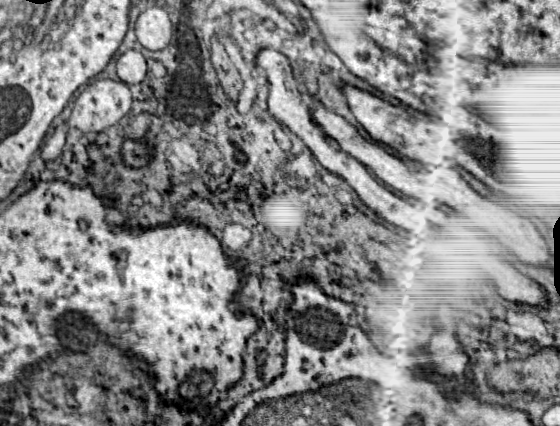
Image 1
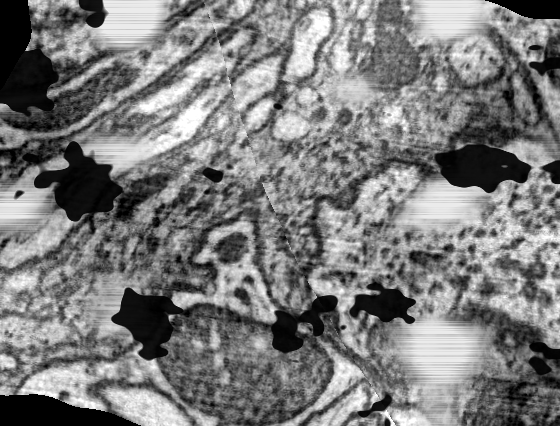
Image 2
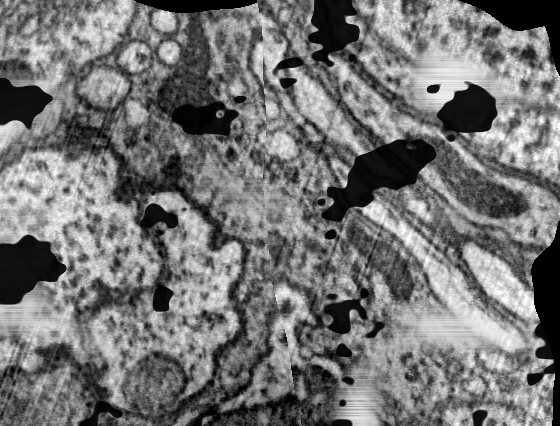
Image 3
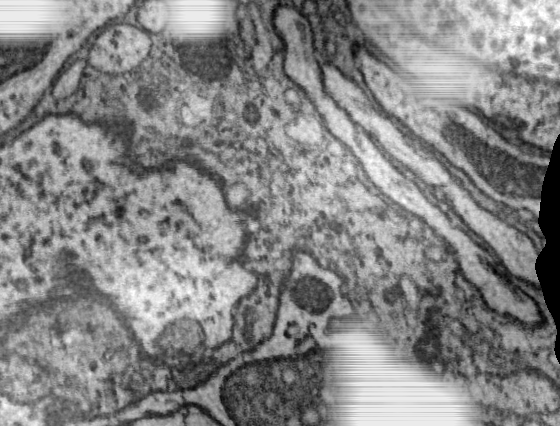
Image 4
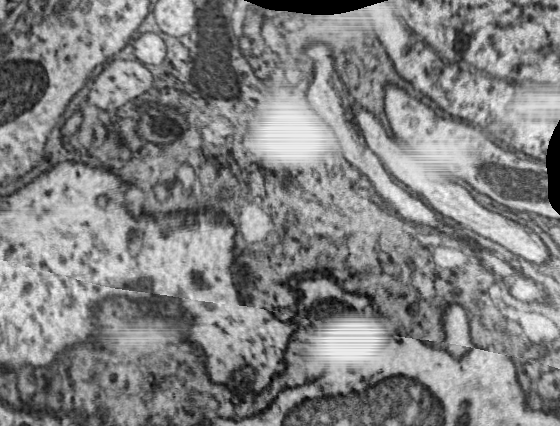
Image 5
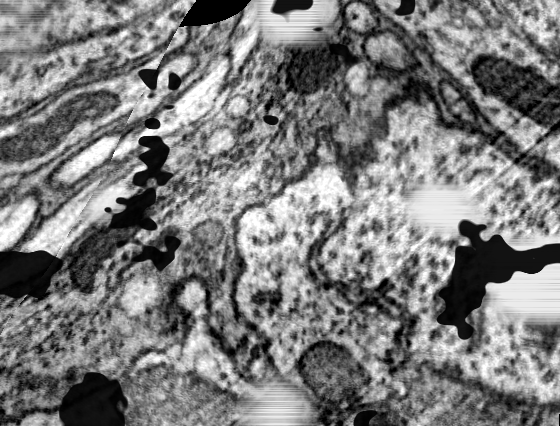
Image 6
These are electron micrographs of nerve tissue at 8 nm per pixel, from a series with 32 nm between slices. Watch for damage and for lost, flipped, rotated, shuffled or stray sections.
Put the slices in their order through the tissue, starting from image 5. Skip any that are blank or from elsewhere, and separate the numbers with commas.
5, 1, 4, 2, 3, 6

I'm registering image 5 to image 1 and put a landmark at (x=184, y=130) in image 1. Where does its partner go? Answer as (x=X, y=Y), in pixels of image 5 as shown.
(x=214, y=106)

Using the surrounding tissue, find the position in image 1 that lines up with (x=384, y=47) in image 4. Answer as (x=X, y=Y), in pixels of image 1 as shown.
(x=365, y=73)

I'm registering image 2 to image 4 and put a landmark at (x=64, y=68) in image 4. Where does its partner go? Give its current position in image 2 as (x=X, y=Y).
(x=528, y=86)

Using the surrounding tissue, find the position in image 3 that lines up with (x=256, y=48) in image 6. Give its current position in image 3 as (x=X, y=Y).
(x=252, y=77)

